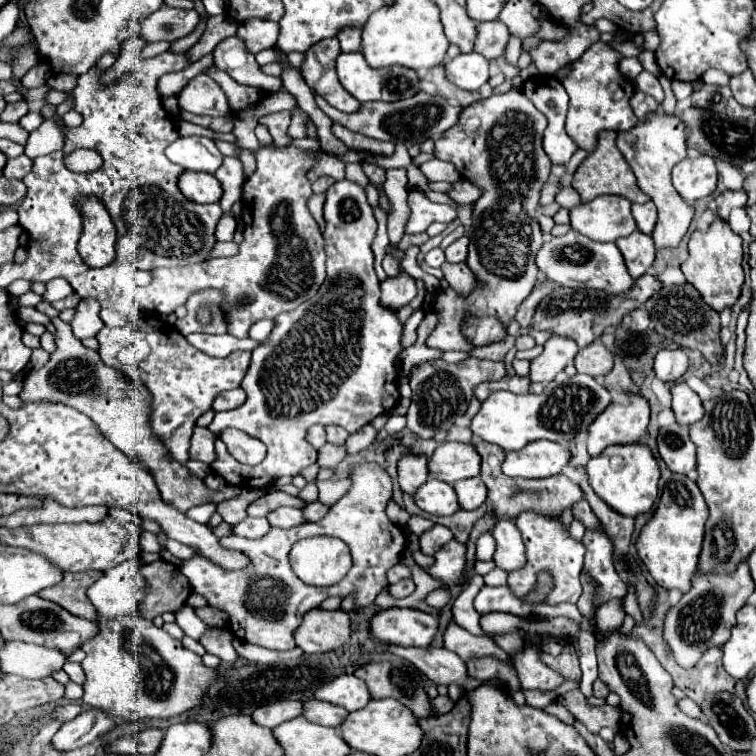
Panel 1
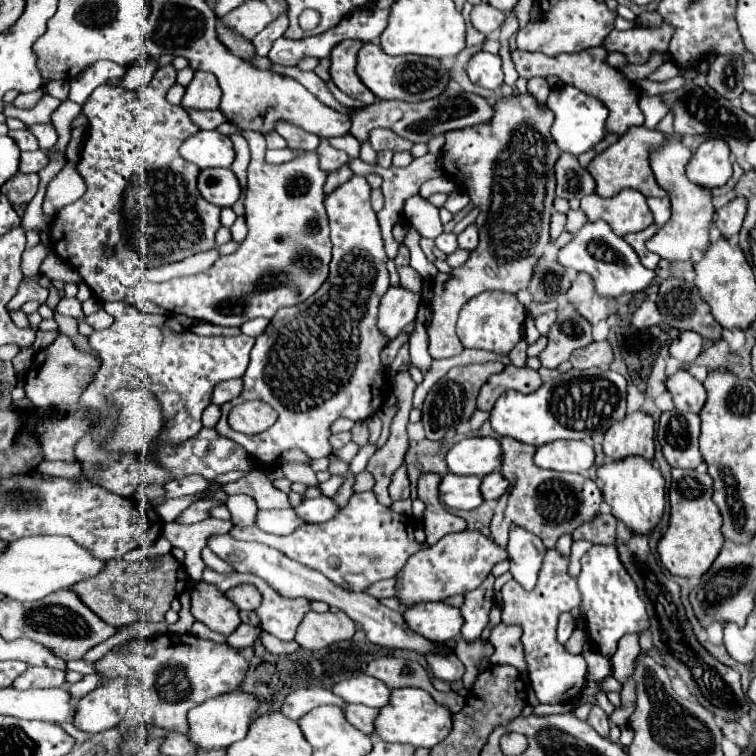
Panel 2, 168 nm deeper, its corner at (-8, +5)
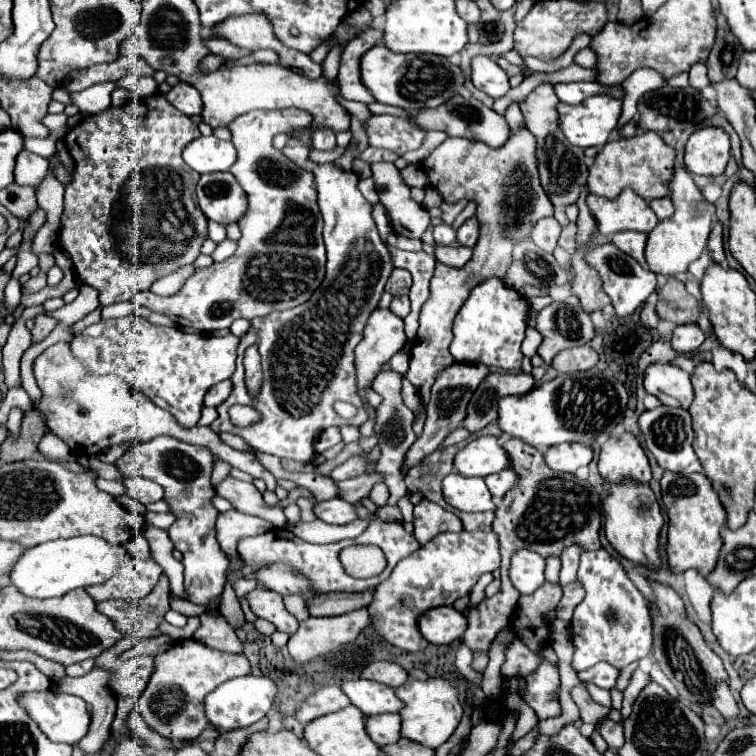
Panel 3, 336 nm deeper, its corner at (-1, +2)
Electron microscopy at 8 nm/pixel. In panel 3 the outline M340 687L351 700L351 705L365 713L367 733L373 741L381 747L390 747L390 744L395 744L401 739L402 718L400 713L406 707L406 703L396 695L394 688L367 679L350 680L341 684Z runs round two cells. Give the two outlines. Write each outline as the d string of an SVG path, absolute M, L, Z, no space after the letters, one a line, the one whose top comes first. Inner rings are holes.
M350 680L340 685L346 696L351 700L351 705L358 707L366 717L385 714L402 713L406 707L396 695L395 689L373 680Z
M385 713L366 717L369 737L381 747L390 747L401 739L402 718L400 713Z

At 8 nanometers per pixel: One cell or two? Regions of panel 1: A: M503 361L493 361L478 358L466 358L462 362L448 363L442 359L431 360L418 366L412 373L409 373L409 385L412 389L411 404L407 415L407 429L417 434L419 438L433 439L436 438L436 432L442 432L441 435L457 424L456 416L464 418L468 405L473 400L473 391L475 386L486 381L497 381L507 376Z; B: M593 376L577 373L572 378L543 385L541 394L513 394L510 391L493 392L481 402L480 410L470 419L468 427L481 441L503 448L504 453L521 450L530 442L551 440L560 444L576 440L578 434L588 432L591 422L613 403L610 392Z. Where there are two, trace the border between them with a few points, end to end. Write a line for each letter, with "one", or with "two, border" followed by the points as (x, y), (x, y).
A: one
B: one

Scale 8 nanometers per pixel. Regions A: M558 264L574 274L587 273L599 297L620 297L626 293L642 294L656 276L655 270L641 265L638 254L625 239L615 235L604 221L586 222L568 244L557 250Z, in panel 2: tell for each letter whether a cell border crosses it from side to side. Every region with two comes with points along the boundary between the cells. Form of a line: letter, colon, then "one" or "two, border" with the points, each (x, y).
A: one

